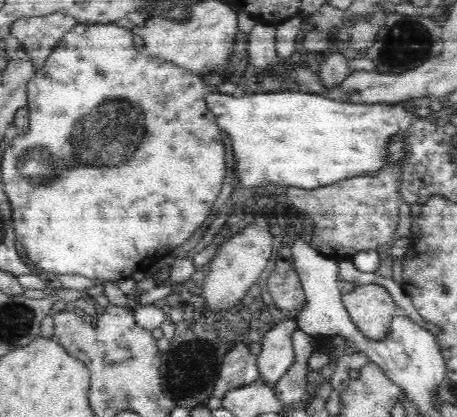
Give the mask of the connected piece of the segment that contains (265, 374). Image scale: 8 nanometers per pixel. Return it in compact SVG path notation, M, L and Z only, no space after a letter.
M286 316L264 334L261 353L257 356L260 379L273 385L295 361L291 334L298 329L296 317Z

